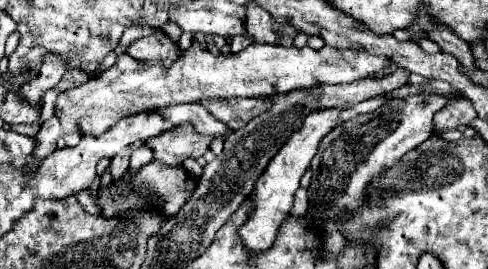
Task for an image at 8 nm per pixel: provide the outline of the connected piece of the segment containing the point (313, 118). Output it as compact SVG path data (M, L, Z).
M325 108L325 110L309 114L305 118L303 128L299 132L295 132L295 136L291 136L287 140L287 144L277 152L277 156L265 168L263 176L259 176L259 180L255 182L255 188L251 192L253 208L249 210L249 216L243 222L243 226L237 230L239 238L243 240L243 244L245 244L245 248L249 252L265 252L275 242L277 232L279 232L277 228L281 228L283 220L289 216L289 210L293 206L293 196L295 196L295 190L299 188L301 176L309 168L311 158L317 154L319 140L337 126L341 110L343 108Z

